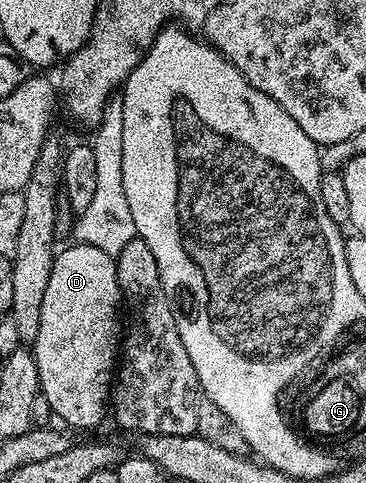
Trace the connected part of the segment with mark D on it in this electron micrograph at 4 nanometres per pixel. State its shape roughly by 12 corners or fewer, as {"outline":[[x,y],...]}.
{"outline":[[113,256],[53,258],[34,354],[72,427],[106,419],[122,296]]}

